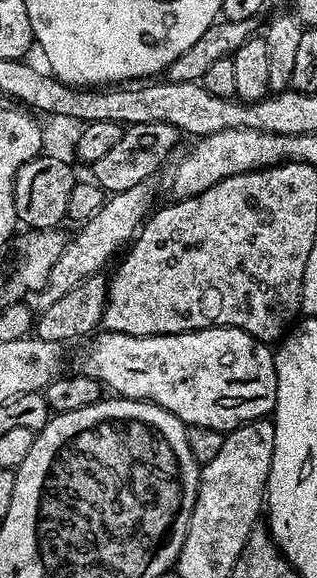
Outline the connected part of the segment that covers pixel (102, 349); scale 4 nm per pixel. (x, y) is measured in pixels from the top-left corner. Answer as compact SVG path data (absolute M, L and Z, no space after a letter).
M210 326L184 334L165 336L129 336L99 332L86 343L87 351L79 358L78 373L88 374L107 386L120 398L152 402L177 416L187 426L200 426L230 432L247 422L266 418L274 411L277 400L275 356L268 343L249 336L241 328Z

